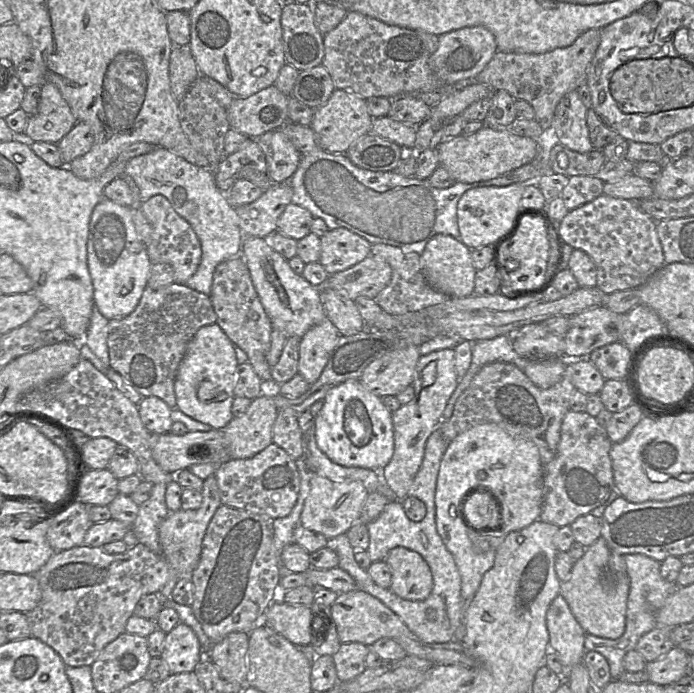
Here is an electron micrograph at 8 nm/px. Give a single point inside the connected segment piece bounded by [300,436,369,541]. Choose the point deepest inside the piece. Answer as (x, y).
(331, 508)

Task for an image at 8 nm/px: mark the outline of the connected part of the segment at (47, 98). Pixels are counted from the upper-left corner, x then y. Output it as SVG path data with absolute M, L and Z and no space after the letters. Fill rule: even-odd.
M44 82L38 107L29 116L24 135L16 137L26 137L29 142L57 144L77 122L58 88L50 82Z

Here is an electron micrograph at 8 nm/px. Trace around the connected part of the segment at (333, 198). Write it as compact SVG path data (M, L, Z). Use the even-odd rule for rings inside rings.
M548 138L540 141L540 153L528 164L491 180L473 183L456 182L444 189L432 187L428 179L404 177L394 171L380 172L360 168L354 165L345 153L317 150L301 156L299 165L289 180L293 189L292 204L306 208L314 217L324 220L329 230L343 227L363 237L372 245L387 244L399 247L404 252L416 252L421 255L428 241L437 234L450 235L461 241L457 221L457 205L467 190L488 186L505 187L516 183L528 184L537 182L542 175L550 172L548 167L549 141L551 140Z

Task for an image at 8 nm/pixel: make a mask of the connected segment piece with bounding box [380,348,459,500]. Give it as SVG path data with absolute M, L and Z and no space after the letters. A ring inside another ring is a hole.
M453 348L420 356L412 382L414 397L392 413L394 452L391 460L380 473L384 483L392 491L394 499L402 500L407 497L408 490L421 466L426 442L441 424L443 411L459 383L454 359Z

